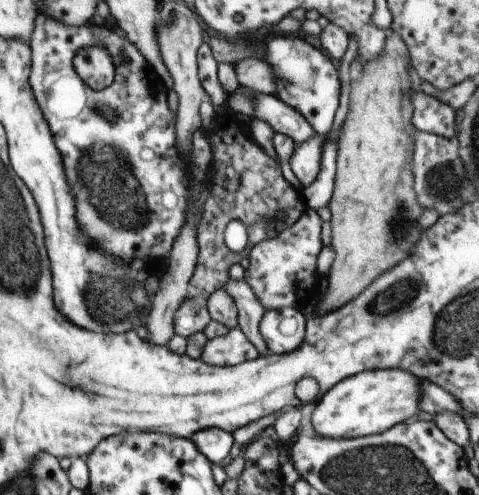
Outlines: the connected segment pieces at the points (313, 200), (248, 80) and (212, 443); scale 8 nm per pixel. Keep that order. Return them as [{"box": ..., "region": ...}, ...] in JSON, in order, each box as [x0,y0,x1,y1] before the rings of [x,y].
[{"box":[300,140,336,210],"region":[[[325,140],[319,175],[300,192],[306,208],[317,210],[328,206],[335,183],[336,152],[336,142],[331,144]]]},{"box":[233,57,274,94],"region":[[[245,57],[233,64],[233,67],[239,87],[249,88],[252,92],[274,94],[274,78],[261,59]]]},{"box":[189,428,233,464],"region":[[[208,428],[203,431],[197,431],[191,435],[189,440],[199,449],[203,456],[206,456],[213,464],[219,464],[227,456],[231,446],[233,446],[233,437],[231,433],[218,428]]]}]

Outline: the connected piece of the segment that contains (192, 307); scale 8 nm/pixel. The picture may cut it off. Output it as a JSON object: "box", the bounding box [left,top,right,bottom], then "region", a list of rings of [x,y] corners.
{"box":[174,297,210,338],"region":[[[186,297],[179,305],[174,318],[174,331],[187,338],[189,335],[202,332],[210,321],[205,299]]]}

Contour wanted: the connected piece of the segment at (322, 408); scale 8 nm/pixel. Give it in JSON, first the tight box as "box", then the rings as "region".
{"box":[310,370,423,439],"region":[[[371,370],[341,380],[333,392],[319,395],[310,415],[317,437],[352,439],[387,431],[393,425],[415,418],[423,394],[423,380],[402,370]]]}

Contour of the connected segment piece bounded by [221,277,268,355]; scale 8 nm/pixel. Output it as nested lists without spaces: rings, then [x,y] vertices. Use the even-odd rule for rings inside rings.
[[[228,277],[222,288],[236,303],[237,328],[256,346],[258,354],[268,354],[265,341],[260,335],[258,324],[264,308],[255,298],[249,285],[243,280],[232,280]]]

